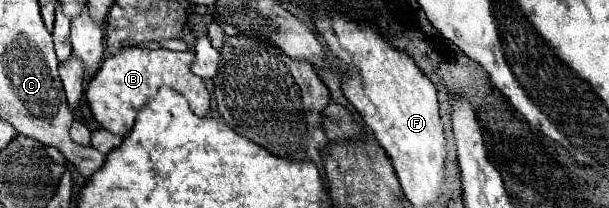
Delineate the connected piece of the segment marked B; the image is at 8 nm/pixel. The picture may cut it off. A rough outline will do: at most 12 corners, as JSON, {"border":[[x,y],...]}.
{"border":[[123,47],[85,91],[119,137],[163,85],[203,117],[211,97],[193,51]]}

